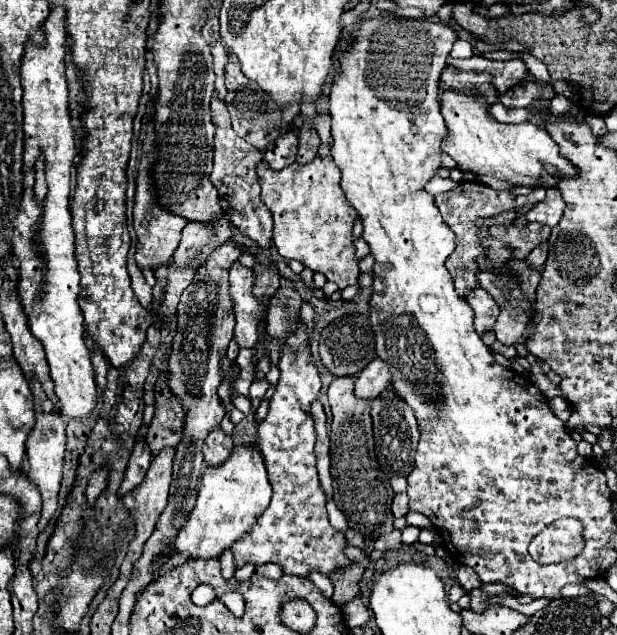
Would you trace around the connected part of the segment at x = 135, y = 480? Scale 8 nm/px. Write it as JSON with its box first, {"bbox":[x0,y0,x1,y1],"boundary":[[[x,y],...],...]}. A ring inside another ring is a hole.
{"bbox":[120,436,152,496],"boundary":[[[142,436],[142,440],[136,442],[134,452],[130,456],[130,462],[128,462],[128,468],[126,468],[126,476],[124,476],[124,482],[120,486],[120,496],[130,492],[134,486],[138,486],[144,480],[150,462],[152,462],[152,452],[150,452],[150,448],[146,444],[146,436]]]}

